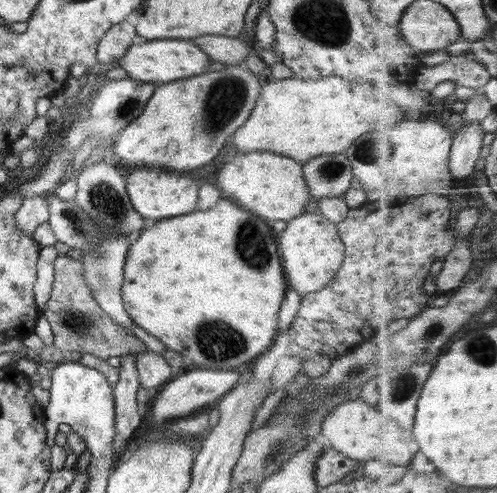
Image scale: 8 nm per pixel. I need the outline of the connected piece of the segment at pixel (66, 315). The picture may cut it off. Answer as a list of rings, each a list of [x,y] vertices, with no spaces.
[[[58,255],[54,265],[54,282],[49,301],[43,310],[53,332],[53,345],[65,354],[80,352],[101,359],[146,351],[146,345],[132,331],[116,324],[98,306],[90,287],[85,284],[83,264],[68,255]]]

